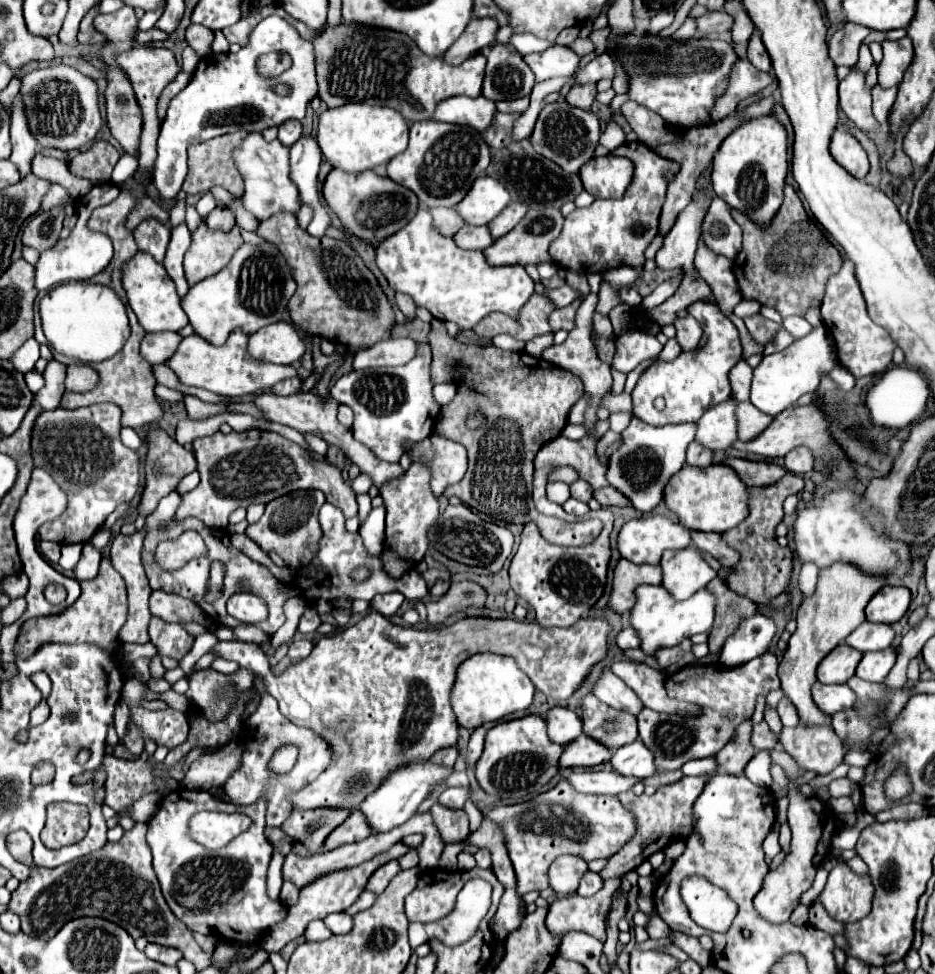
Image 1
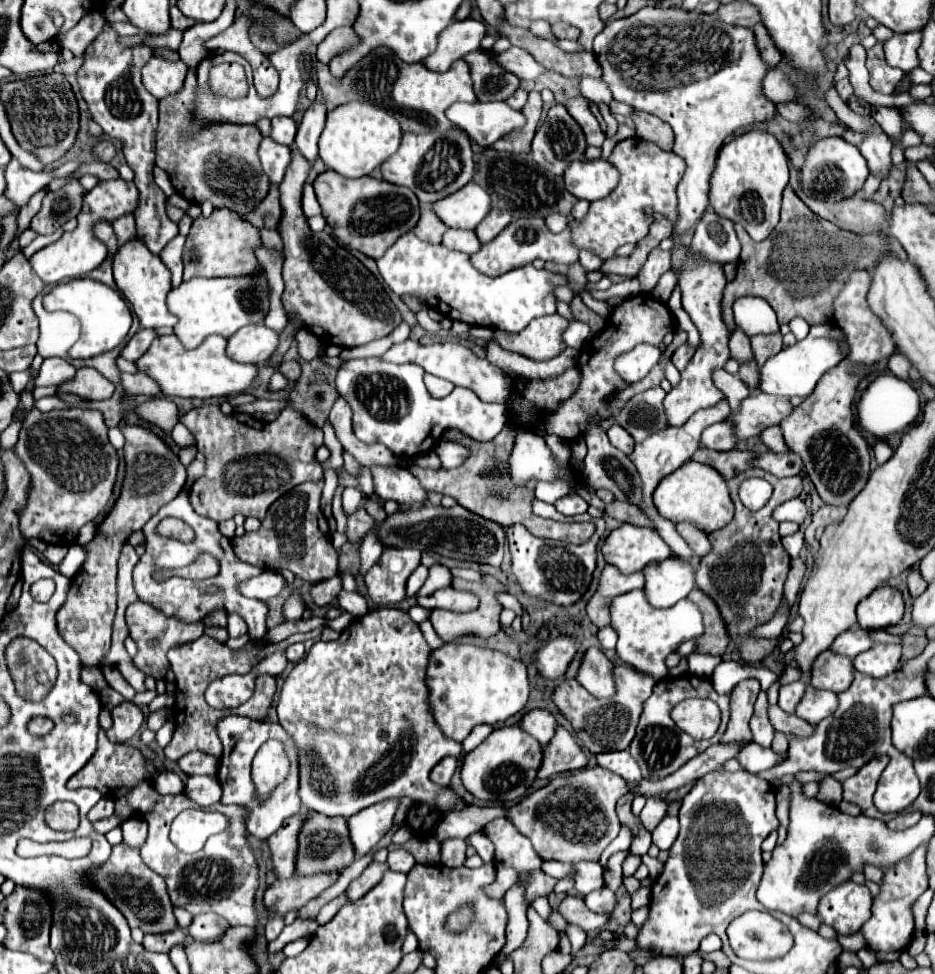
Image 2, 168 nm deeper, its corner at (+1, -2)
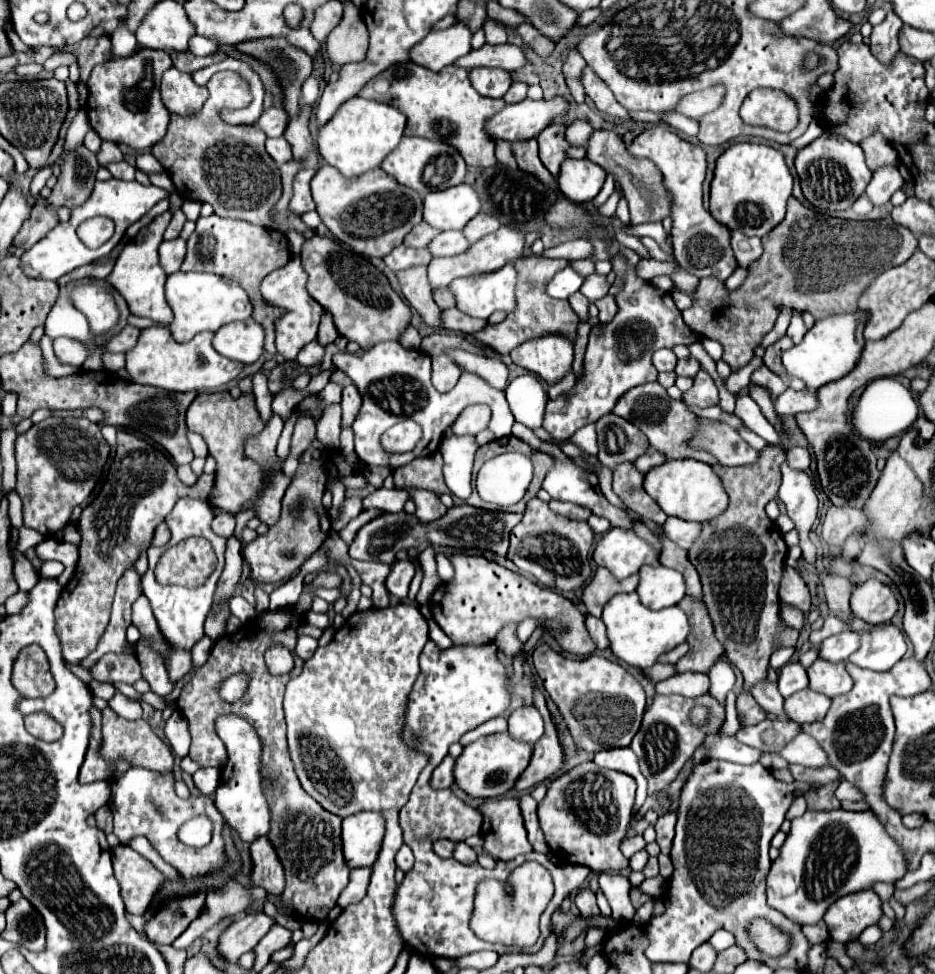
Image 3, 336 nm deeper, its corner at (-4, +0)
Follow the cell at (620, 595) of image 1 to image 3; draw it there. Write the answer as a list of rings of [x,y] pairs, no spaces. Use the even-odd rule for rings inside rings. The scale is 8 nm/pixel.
[[[599,568],[591,580],[591,584],[583,590],[583,604],[591,616],[601,616],[603,606],[617,594],[617,592],[633,592],[639,584],[639,574],[633,574],[625,580],[613,578],[607,568]]]

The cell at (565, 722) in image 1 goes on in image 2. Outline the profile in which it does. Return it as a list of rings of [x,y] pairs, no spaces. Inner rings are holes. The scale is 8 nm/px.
[[[528,710],[522,720],[518,722],[518,726],[532,734],[532,738],[536,738],[542,746],[546,746],[546,742],[552,738],[554,728],[556,728],[556,720],[550,712],[546,710]]]

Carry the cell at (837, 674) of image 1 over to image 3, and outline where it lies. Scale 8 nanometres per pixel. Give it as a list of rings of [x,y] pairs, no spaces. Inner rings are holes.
[[[817,658],[813,666],[807,670],[807,674],[809,674],[809,688],[829,698],[847,694],[853,688],[853,678],[849,676],[845,662],[833,664],[833,662]]]

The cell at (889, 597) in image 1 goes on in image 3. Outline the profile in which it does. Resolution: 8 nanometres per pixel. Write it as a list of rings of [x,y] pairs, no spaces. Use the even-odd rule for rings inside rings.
[[[867,580],[851,592],[851,610],[867,624],[889,624],[897,614],[897,608],[895,594],[879,580]]]

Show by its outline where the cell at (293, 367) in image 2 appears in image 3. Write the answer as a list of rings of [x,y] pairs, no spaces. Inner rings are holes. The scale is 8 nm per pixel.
[[[313,340],[313,342],[309,342],[299,354],[297,354],[297,362],[301,364],[301,366],[315,366],[315,364],[319,364],[319,360],[323,358],[323,352],[325,352],[325,348],[317,342],[317,340]]]

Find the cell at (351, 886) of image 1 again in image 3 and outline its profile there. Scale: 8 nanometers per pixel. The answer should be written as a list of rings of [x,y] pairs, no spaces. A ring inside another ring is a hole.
[[[437,840],[437,842],[433,844],[433,850],[435,850],[435,854],[437,854],[439,858],[451,858],[453,848],[455,848],[455,842],[451,842],[451,840]]]

